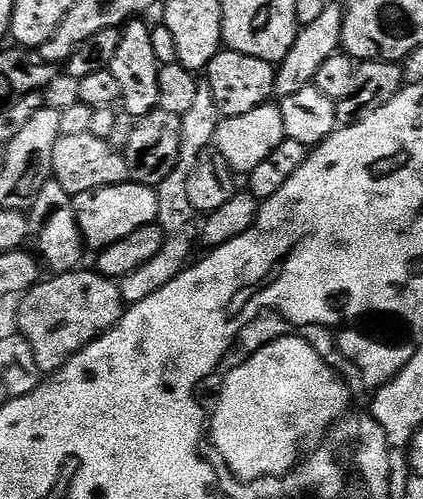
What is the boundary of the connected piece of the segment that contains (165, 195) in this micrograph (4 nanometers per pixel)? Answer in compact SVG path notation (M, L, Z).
M205 81L199 82L198 92L188 113L182 116L182 144L180 145L180 161L168 177L156 188L158 193L158 223L164 233L164 245L162 251L148 265L136 269L136 273L125 275L120 281L122 288L122 302L133 305L152 297L152 293L160 293L164 285L177 277L181 271L185 271L191 262L190 254L194 246L200 243L200 213L192 205L188 198L188 177L192 177L192 169L200 157L202 151L207 150L214 142L214 134L220 122L220 116L216 109L216 101L212 101L210 86Z

